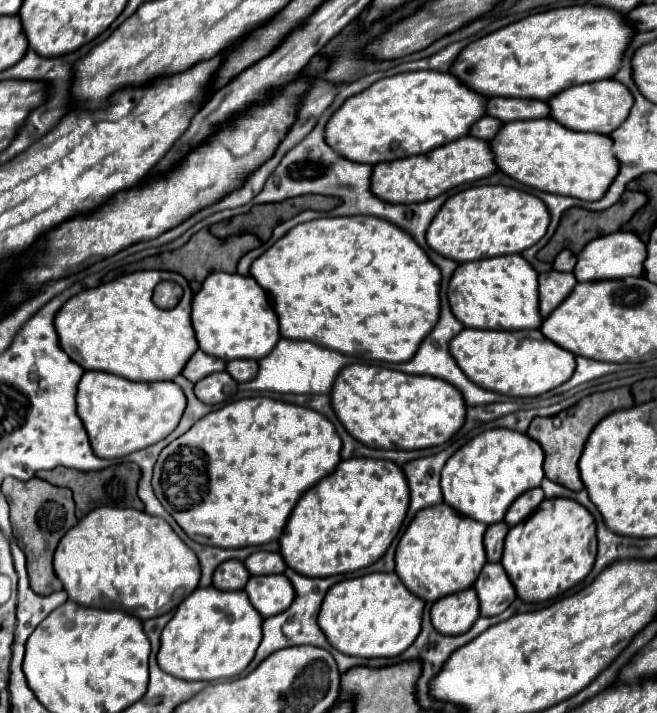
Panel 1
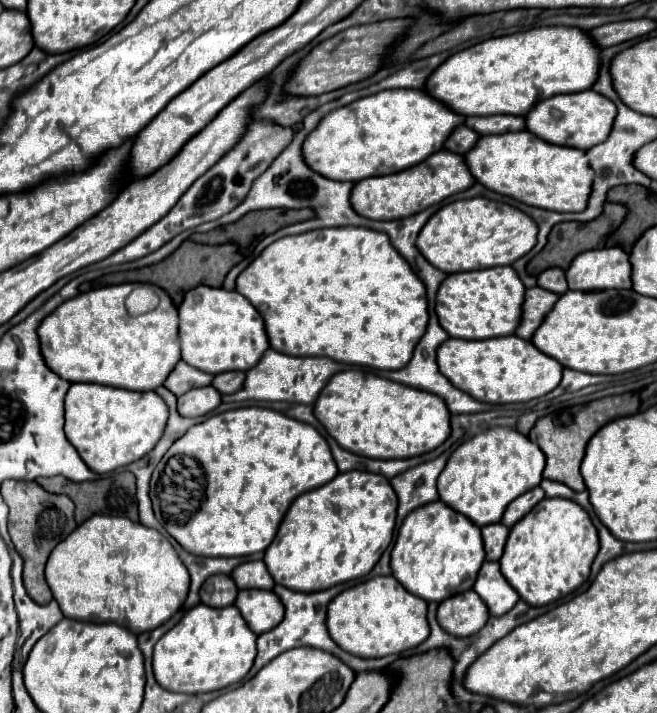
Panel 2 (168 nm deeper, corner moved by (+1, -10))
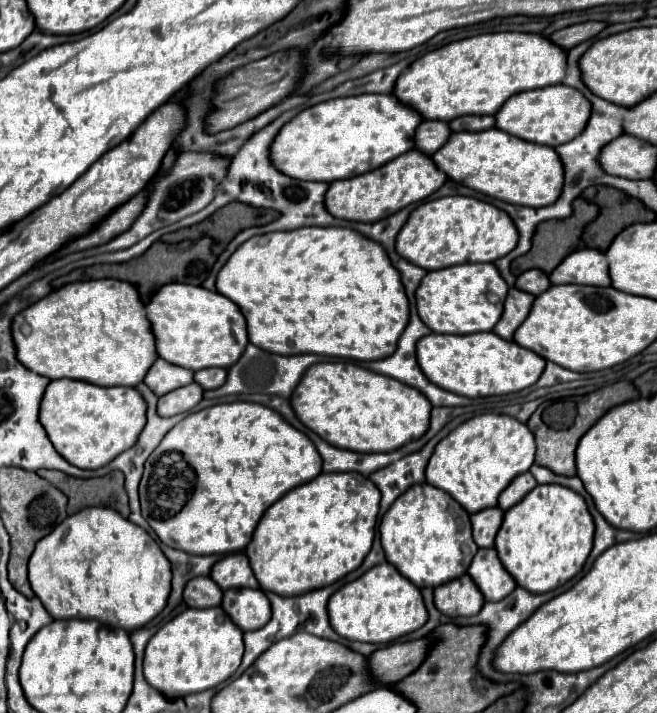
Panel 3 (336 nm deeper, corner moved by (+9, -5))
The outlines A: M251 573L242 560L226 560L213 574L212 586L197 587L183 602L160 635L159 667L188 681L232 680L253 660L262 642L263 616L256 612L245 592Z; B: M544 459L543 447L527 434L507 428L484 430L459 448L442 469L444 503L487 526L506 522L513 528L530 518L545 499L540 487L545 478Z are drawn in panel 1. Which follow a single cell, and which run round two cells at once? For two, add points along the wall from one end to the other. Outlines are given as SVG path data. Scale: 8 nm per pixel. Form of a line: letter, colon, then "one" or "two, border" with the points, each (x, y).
A: two, border (212, 586), (214, 585), (218, 589), (223, 590), (244, 589)
B: two, border (539, 487), (533, 487), (524, 492), (504, 513), (504, 521)

